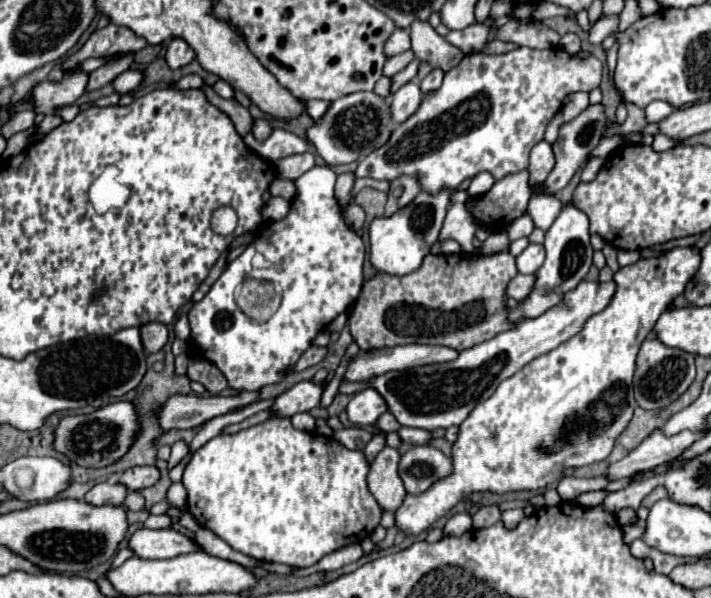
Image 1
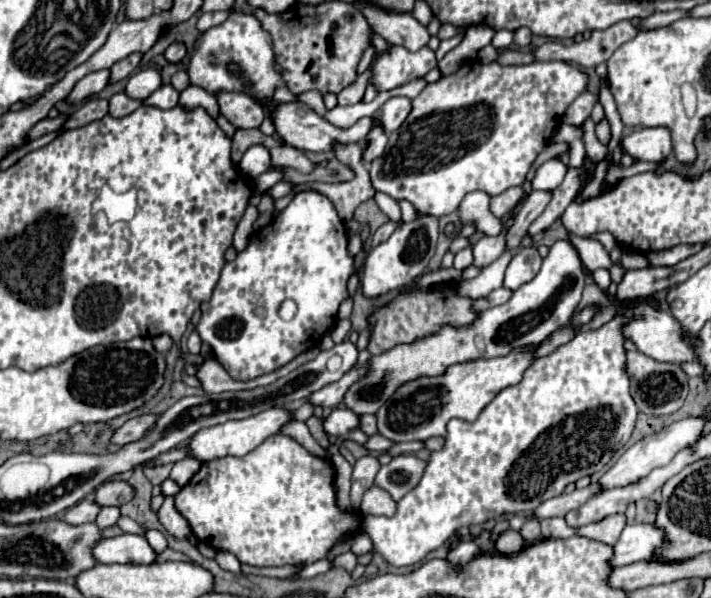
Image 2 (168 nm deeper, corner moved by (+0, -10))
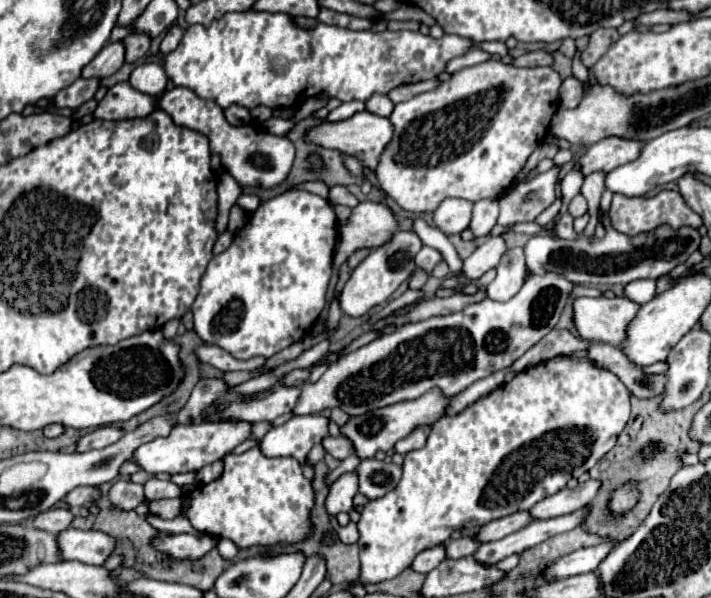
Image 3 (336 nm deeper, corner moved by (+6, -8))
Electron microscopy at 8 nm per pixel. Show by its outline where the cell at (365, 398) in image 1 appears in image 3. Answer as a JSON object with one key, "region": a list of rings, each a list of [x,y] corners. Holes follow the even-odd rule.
{"region":[[[314,413],[306,417],[292,417],[280,427],[272,427],[260,441],[264,455],[268,457],[294,457],[304,463],[308,451],[314,443],[326,439],[330,419],[326,415]]]}

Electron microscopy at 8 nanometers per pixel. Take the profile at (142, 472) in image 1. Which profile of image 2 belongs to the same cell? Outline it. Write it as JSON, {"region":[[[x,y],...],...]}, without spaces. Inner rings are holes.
{"region":[[[108,481],[94,491],[94,503],[98,503],[100,507],[104,505],[120,507],[122,503],[128,503],[132,497],[134,489],[126,481]]]}

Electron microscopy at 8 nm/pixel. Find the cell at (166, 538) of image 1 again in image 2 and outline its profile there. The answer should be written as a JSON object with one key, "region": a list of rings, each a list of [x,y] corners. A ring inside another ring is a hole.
{"region":[[[122,533],[118,537],[102,537],[92,547],[92,557],[98,563],[152,563],[156,559],[156,553],[144,539],[144,535],[130,535]]]}

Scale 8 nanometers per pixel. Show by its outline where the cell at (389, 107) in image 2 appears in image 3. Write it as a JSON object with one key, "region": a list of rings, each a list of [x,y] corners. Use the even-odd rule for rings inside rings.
{"region":[[[372,95],[368,101],[366,101],[366,111],[370,113],[376,113],[380,117],[390,117],[394,109],[394,103],[386,97],[386,95]]]}

